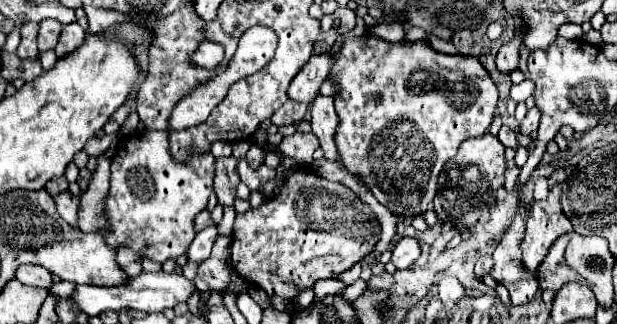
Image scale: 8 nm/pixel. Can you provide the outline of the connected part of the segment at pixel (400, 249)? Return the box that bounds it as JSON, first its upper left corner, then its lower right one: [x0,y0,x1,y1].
[391,237,419,269]

